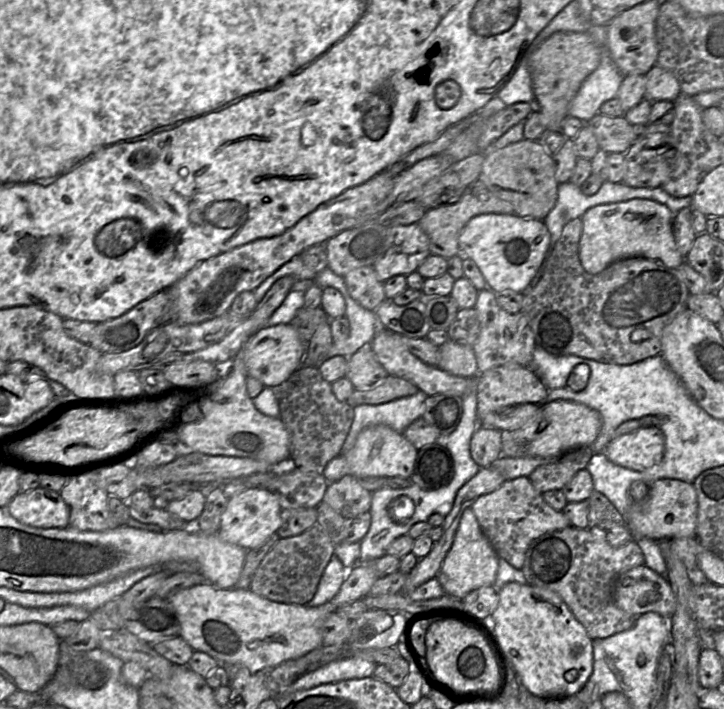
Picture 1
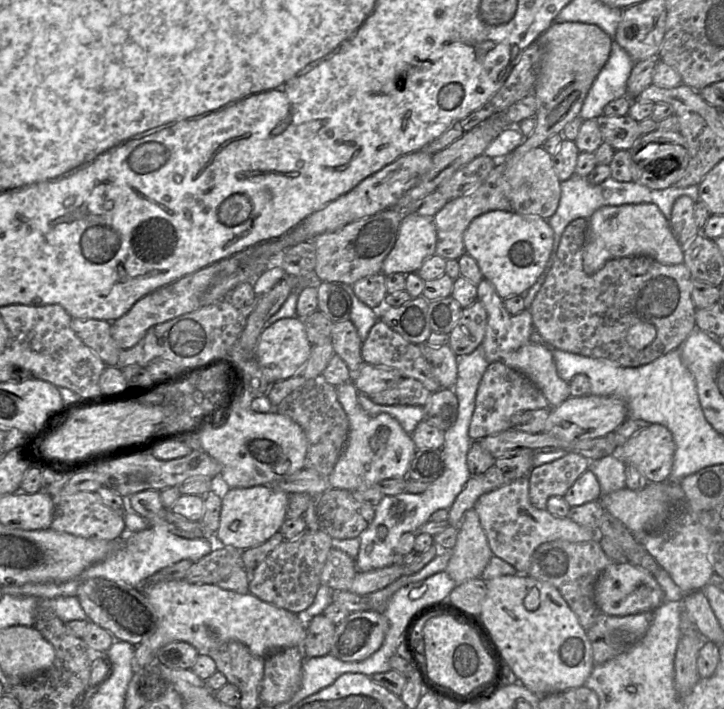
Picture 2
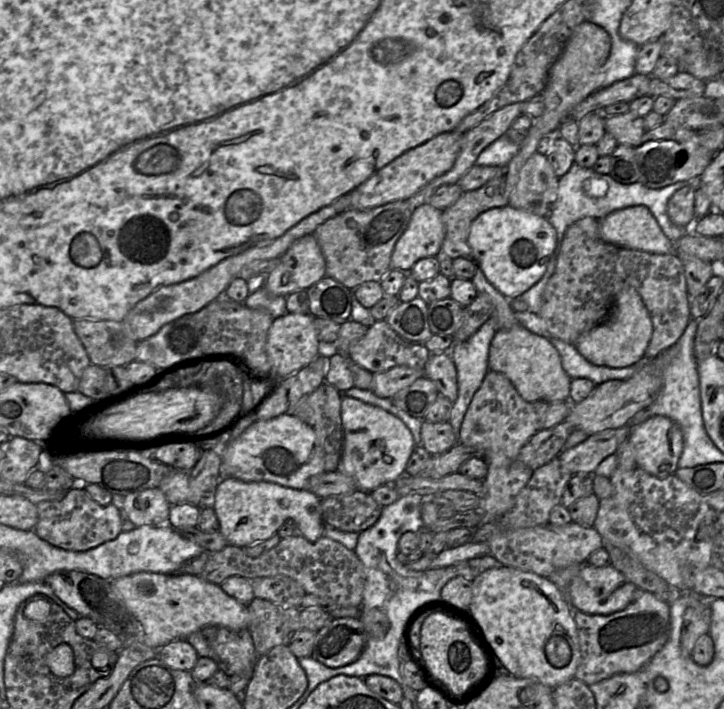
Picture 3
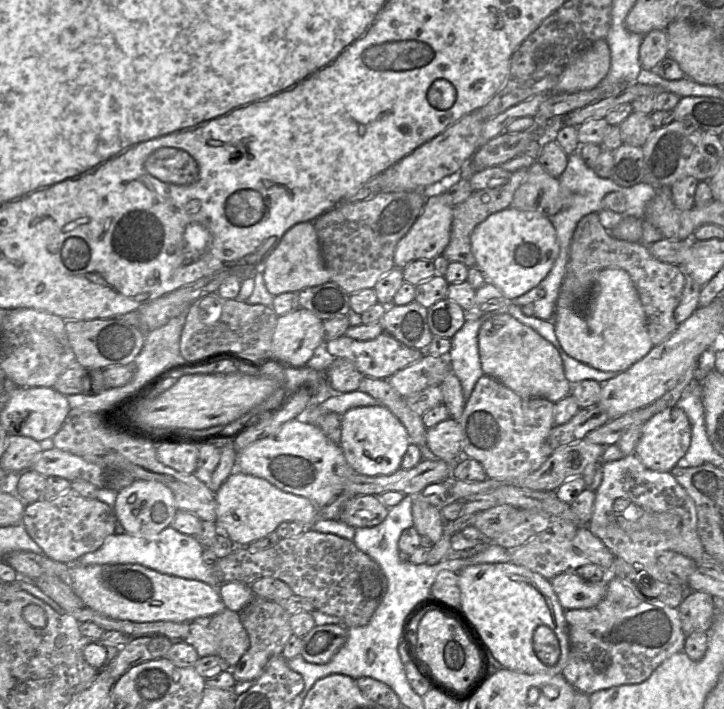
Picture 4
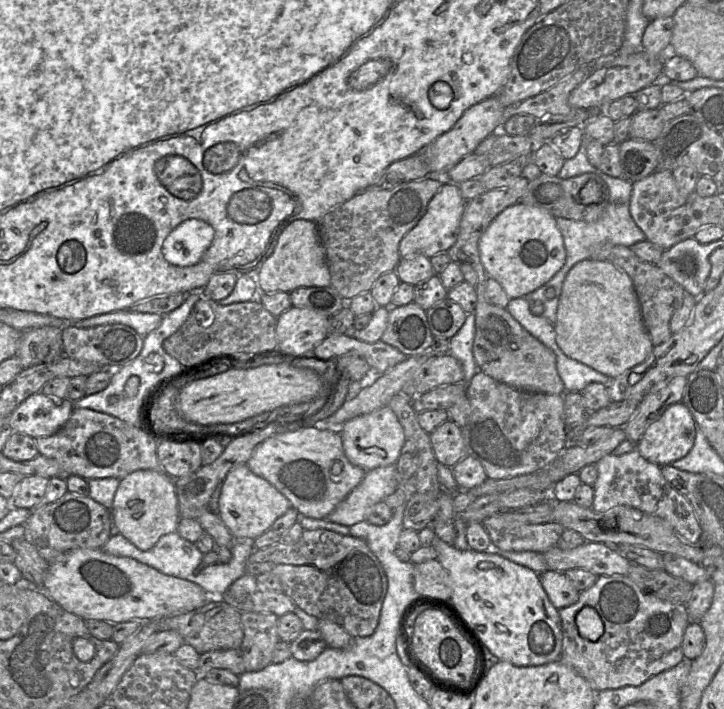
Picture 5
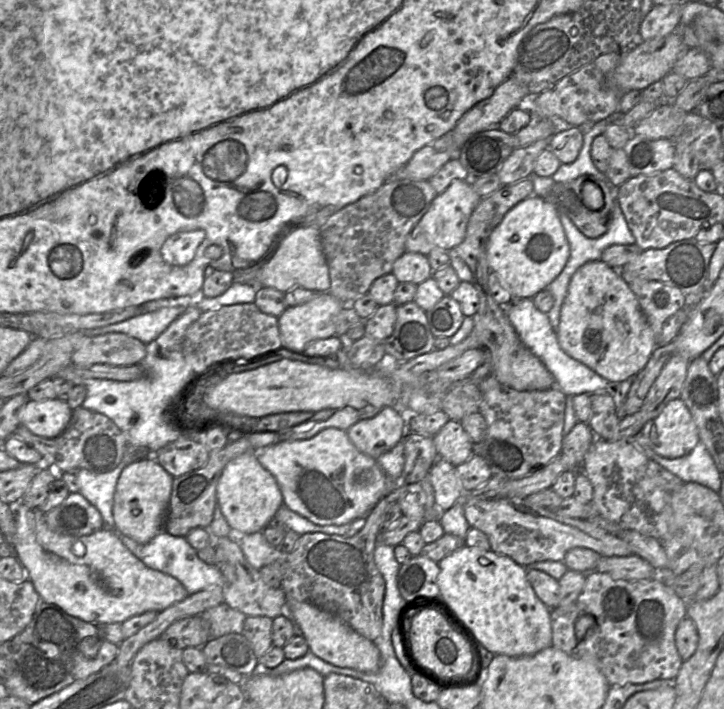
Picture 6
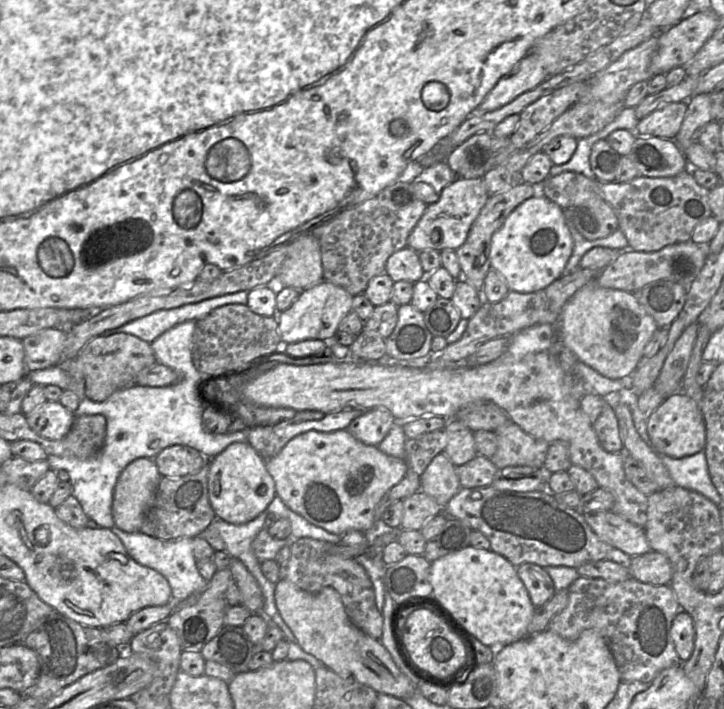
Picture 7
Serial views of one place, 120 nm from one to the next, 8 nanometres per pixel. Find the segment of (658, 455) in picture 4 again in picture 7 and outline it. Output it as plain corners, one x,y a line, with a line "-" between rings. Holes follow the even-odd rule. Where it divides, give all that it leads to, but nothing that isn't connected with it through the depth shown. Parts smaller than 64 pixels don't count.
678,391
657,407
647,420
647,432
653,446
667,456
683,458
704,450
706,428
699,405
689,396

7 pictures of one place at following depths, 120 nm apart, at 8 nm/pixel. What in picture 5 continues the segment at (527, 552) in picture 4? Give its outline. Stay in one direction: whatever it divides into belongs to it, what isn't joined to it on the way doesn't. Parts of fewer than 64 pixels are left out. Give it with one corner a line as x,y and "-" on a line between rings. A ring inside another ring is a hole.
587,541
570,550
555,546
544,552
543,557
548,570
564,573
571,569
584,569
597,576
626,576
632,564
613,547

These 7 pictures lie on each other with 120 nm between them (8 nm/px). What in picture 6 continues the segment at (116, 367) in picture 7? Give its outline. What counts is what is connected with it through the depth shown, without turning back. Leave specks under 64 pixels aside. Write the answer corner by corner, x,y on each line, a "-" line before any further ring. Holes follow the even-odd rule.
118,332
84,336
72,354
72,364
76,367
139,364
147,354
146,345
134,337

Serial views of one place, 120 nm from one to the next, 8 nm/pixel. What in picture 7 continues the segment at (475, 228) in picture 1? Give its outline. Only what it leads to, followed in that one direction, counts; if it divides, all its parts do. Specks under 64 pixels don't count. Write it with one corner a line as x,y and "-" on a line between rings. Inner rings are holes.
532,196
518,205
493,234
490,246
490,266
506,282
510,291
531,293
544,290
564,271
573,251
573,238
566,225
564,210
545,196

